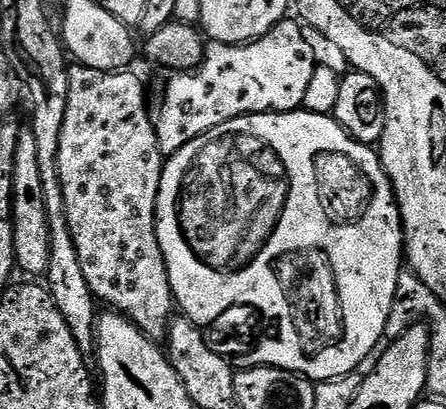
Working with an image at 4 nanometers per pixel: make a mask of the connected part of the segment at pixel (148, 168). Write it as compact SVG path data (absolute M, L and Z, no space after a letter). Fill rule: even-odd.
M73 64L69 67L69 95L67 96L67 116L63 116L63 132L59 136L59 160L57 161L57 167L59 168L59 180L63 184L63 204L67 208L67 224L71 228L71 236L75 240L75 252L79 252L79 268L83 268L83 277L87 279L87 288L91 288L94 299L98 303L104 304L106 302L110 311L123 315L124 318L128 318L146 338L150 340L161 340L168 335L169 324L175 317L175 303L173 300L173 289L169 283L169 273L167 272L167 264L163 260L163 252L159 248L159 240L157 239L157 197L159 196L159 184L161 183L161 168L163 165L163 155L159 148L159 140L157 139L157 128L155 125L154 115L151 113L151 106L149 110L149 98L145 95L145 86L136 78L132 72L114 72L99 71L95 68L82 66L80 64Z

